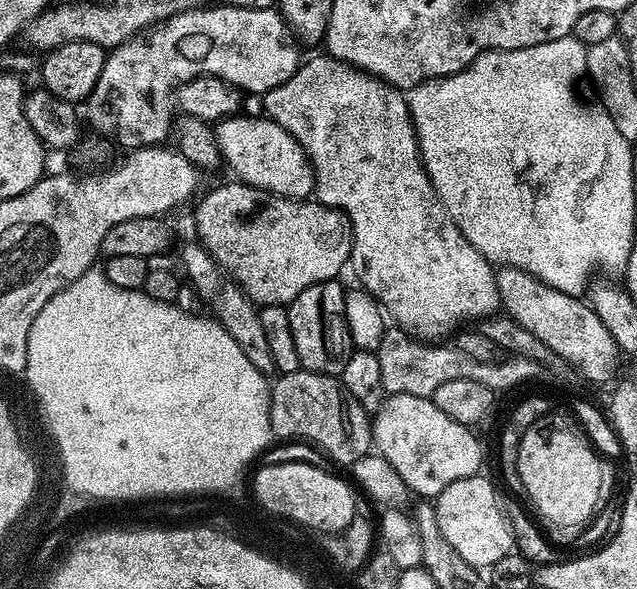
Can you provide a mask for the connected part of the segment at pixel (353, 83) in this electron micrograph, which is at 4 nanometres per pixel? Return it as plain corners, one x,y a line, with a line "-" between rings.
322,55
322,57
313,57
309,62
307,60
304,63
301,63
297,70
294,71
294,74
291,75
286,82
283,82
282,85
275,87
273,90
268,90
263,94
263,101
265,101
265,110
263,110
264,116
268,118
270,121
274,121
275,123
279,123
279,127
283,127
283,131
287,131
293,138
299,143
299,147
303,147
303,151
309,157
309,162
313,164
313,183
315,186
315,197
316,200
320,201
322,205
326,205
329,209
336,209
340,211
345,220
349,222
349,232
353,234
353,252
351,254
351,269
354,269
357,272
357,277
359,280
360,288
364,289
365,292
372,295
372,297
377,298
382,310
390,318
393,317
398,326
404,327
406,330
412,331
417,335
425,335
421,333
437,333
440,329
445,329
448,325
453,325
456,321
463,321
467,317
473,317
472,319
479,319
483,316
488,316
490,313
498,312
501,296
497,291
497,277
495,274
494,266
491,262
485,258
481,252
475,248
472,243
465,238
463,235
463,231
459,231
459,227
455,223
455,219
451,219
451,215
447,211
447,207
443,207
443,203
439,199
439,195
435,191
435,187
431,183
431,179
427,175
427,171
425,170
425,164
423,163
423,159
421,158
421,148
419,147
419,143
417,142
417,132
415,131
415,127
413,126
413,116
411,115
411,111
409,110
409,103
406,97
406,94
402,92
400,89
396,89
394,85
390,85
388,81
382,81
379,77
373,77
369,73
364,73
361,69
356,69
353,65
346,64
345,61
336,61
335,58

